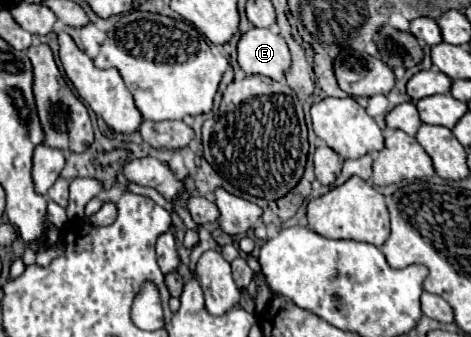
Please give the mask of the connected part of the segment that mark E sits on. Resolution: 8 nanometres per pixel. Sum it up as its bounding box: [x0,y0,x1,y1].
[238,28,290,80]

